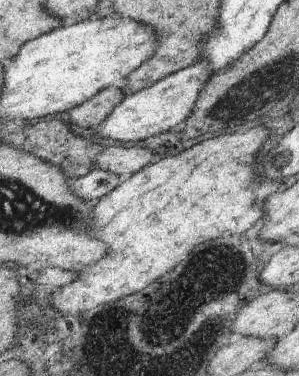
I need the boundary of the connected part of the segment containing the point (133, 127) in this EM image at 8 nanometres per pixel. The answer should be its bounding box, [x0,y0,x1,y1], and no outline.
[94,60,212,145]

